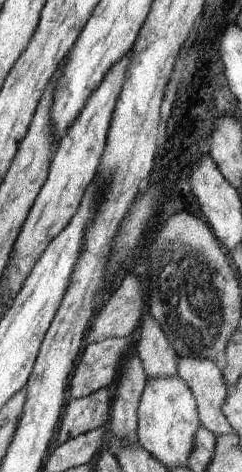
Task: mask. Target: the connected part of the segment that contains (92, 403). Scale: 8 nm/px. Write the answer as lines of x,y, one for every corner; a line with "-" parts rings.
101,388
87,397
70,400
60,417
56,445
89,430
102,428
110,419
111,397
109,389

